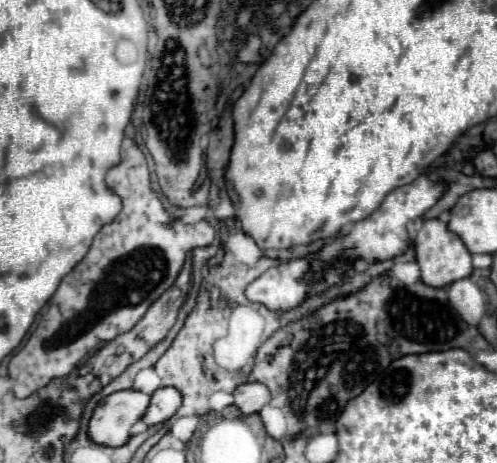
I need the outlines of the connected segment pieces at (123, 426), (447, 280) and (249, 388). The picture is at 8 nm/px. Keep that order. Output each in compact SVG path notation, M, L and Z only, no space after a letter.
M119 390L105 396L91 414L89 440L101 446L123 446L129 440L129 428L145 414L149 398L149 394L137 390Z
M425 220L417 238L415 238L415 254L417 254L417 264L421 268L421 282L433 288L443 288L455 280L467 278L473 272L471 264L471 254L461 242L457 234L453 234L447 224L441 220Z
M245 382L235 388L235 406L243 414L255 414L259 412L265 404L269 404L269 390L265 384L259 382Z

